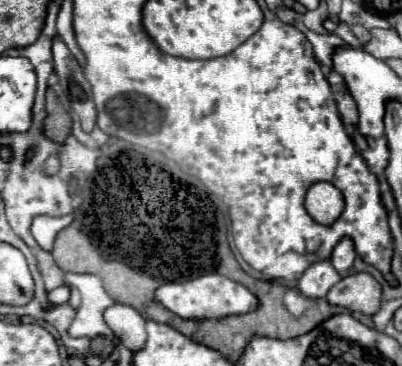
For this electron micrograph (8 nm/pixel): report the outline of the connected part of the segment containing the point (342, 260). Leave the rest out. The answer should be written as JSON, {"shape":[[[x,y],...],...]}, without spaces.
{"shape":[[[342,237],[342,241],[334,247],[332,251],[332,265],[334,269],[338,269],[340,275],[346,275],[346,271],[352,269],[352,263],[356,259],[356,249],[354,249],[354,243],[350,237]]]}

